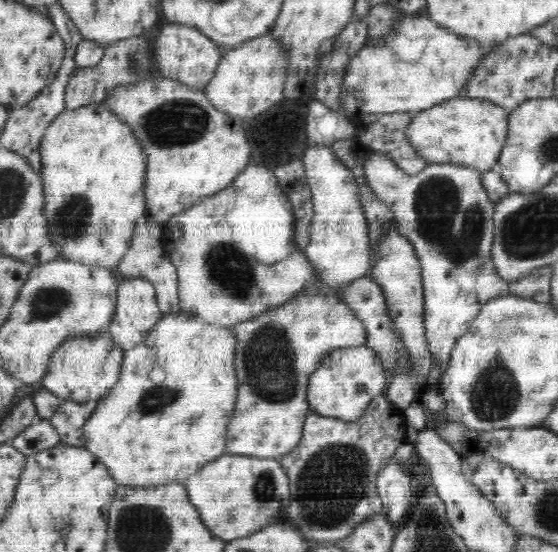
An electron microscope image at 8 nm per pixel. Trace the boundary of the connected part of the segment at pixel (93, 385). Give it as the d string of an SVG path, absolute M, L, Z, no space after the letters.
M108 332L97 334L94 337L70 336L52 353L48 370L40 380L43 389L48 389L52 394L71 401L84 402L87 400L98 401L101 396L108 394L112 386L120 378L124 349L116 344Z

